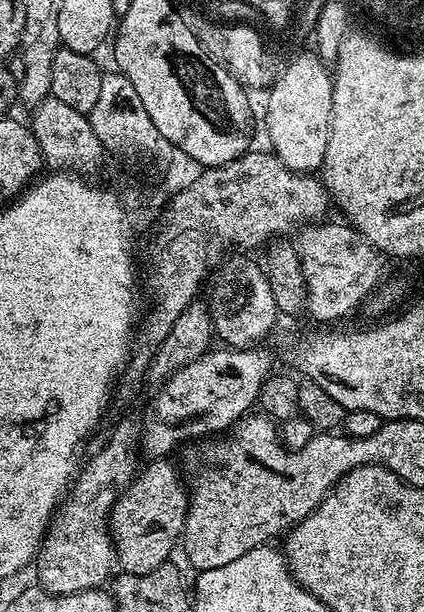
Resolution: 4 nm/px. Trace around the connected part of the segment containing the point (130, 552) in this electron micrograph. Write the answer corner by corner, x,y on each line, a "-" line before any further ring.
153,459
150,460
150,465
140,470
137,476
133,478
133,483
125,489
119,500
113,505
113,513
109,517
109,532
113,534
113,548
117,550
117,561
119,562
120,568
127,573
134,573
135,575
147,575
147,571
155,571
160,565
166,564
170,560
169,557
173,553
173,548
178,548
179,542
182,540
185,532
185,516
189,510
189,494
187,492
186,482
181,481
181,477
177,474
177,469
171,463
169,459

